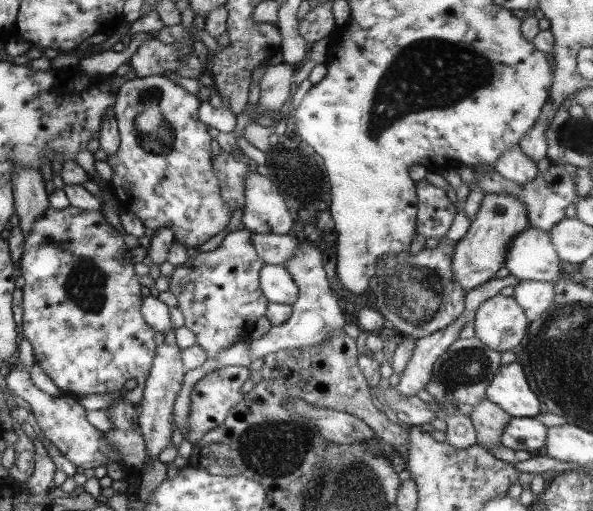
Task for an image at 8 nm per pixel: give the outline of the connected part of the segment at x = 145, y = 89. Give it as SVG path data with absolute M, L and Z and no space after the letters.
M150 75L148 77L134 78L130 81L122 83L122 86L115 93L115 100L113 103L113 110L115 111L115 118L117 121L117 130L119 133L119 144L117 150L113 154L108 154L106 163L112 169L112 174L108 181L110 185L110 193L117 201L120 212L133 213L144 227L148 229L158 229L159 227L168 227L172 230L174 240L178 243L182 243L185 247L195 248L197 245L201 245L207 239L210 239L216 233L222 231L228 225L228 219L230 219L231 211L227 206L227 203L221 198L217 177L212 169L212 160L210 154L210 134L208 133L208 126L198 120L198 107L199 99L194 94L189 94L180 86L169 81L166 77L161 75Z

